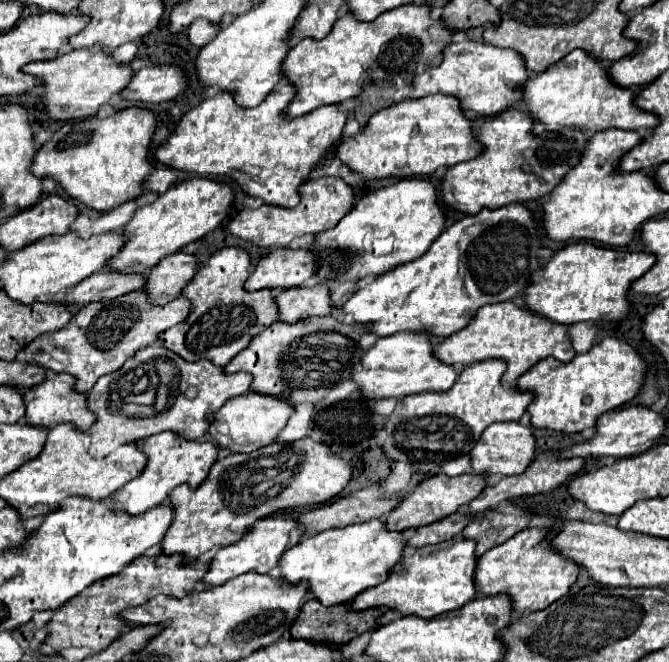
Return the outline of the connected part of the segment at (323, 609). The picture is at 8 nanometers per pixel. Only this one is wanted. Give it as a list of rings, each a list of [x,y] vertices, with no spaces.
[[[309,598],[303,606],[301,606],[301,614],[297,618],[297,622],[293,622],[291,626],[291,636],[293,638],[301,638],[301,640],[309,640],[309,642],[331,642],[331,644],[347,644],[353,638],[361,636],[363,632],[373,630],[373,622],[375,618],[371,616],[371,608],[367,610],[353,610],[349,604],[335,604],[335,606],[323,606],[319,600]]]

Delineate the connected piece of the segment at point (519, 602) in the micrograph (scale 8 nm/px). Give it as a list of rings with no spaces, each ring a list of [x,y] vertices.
[[[551,524],[539,528],[525,528],[507,542],[487,550],[477,562],[475,584],[479,588],[479,596],[493,596],[505,592],[511,596],[511,600],[515,600],[513,608],[517,614],[523,614],[525,610],[543,610],[551,602],[565,596],[575,584],[581,566],[575,564],[571,558],[563,556],[561,552],[555,552],[555,548],[551,546],[551,540],[555,536],[557,532],[551,532]]]

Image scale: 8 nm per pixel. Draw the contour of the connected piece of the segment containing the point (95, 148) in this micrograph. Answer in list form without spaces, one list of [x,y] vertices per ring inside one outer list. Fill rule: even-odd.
[[[125,108],[109,118],[85,118],[63,124],[49,142],[43,144],[43,148],[37,152],[33,160],[33,174],[41,178],[55,178],[69,196],[81,200],[85,206],[95,208],[99,212],[113,210],[129,200],[139,198],[145,192],[145,178],[155,170],[153,160],[149,158],[149,146],[153,130],[157,128],[157,116],[147,108]]]

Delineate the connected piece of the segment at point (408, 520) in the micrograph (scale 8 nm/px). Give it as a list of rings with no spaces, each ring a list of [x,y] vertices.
[[[437,474],[433,478],[425,478],[423,482],[417,484],[413,494],[407,494],[401,500],[401,504],[389,514],[387,528],[393,528],[393,530],[417,528],[417,526],[441,520],[449,514],[455,514],[461,506],[475,500],[483,492],[485,486],[487,486],[487,474],[461,474],[455,478],[451,478],[447,474]]]

